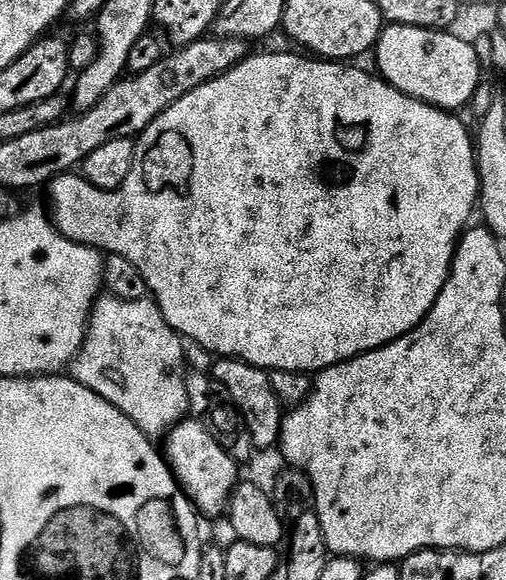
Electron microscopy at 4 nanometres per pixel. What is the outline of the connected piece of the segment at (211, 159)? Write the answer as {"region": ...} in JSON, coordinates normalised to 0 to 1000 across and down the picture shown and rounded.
{"region":[[[532,90],[526,97],[494,95],[476,110],[466,110],[457,122],[443,124],[433,134],[425,134],[417,141],[377,155],[377,162],[354,169],[354,176],[346,176],[330,191],[314,197],[314,203],[306,203],[306,210],[298,210],[298,217],[291,217],[285,228],[279,229],[269,243],[271,257],[267,259],[267,279],[259,286],[259,300],[251,300],[251,314],[243,314],[239,324],[229,324],[223,331],[206,331],[194,324],[174,321],[152,324],[150,302],[130,300],[99,310],[93,329],[97,329],[97,345],[105,350],[101,379],[121,407],[140,417],[156,417],[176,428],[194,429],[217,441],[241,441],[251,445],[251,452],[263,453],[275,466],[275,472],[283,472],[283,486],[291,486],[294,510],[302,522],[314,528],[322,548],[348,569],[352,579],[366,586],[393,590],[393,597],[401,597],[429,617],[476,621],[482,628],[522,634],[532,641],[567,638],[569,641],[625,645],[636,641],[640,634],[676,628],[680,621],[698,621],[702,616],[717,612],[719,607],[737,607],[743,600],[759,600],[775,586],[787,586],[792,579],[804,578],[814,566],[824,566],[838,555],[842,541],[860,528],[875,493],[887,484],[895,440],[903,436],[903,416],[909,414],[911,402],[921,398],[923,388],[929,384],[925,379],[939,372],[951,322],[947,321],[947,300],[943,298],[939,241],[929,222],[925,228],[919,222],[917,210],[903,202],[909,198],[812,169],[804,162],[775,152],[763,138],[753,136],[751,129],[735,128],[737,131],[727,131],[725,126],[711,124],[706,117],[690,117],[698,114],[684,114],[674,107],[644,107],[634,100],[595,97],[577,97],[571,90]]]}

